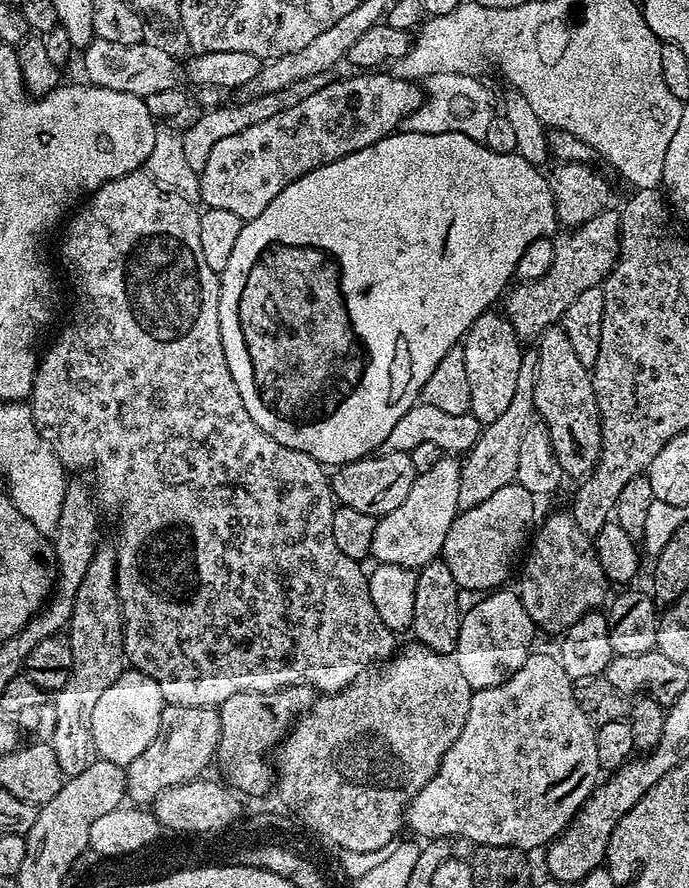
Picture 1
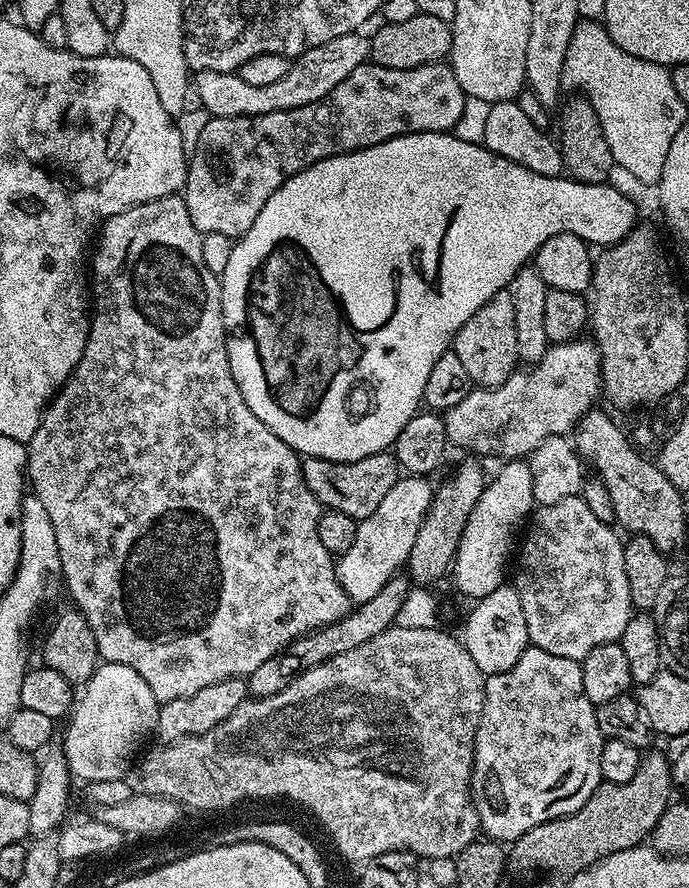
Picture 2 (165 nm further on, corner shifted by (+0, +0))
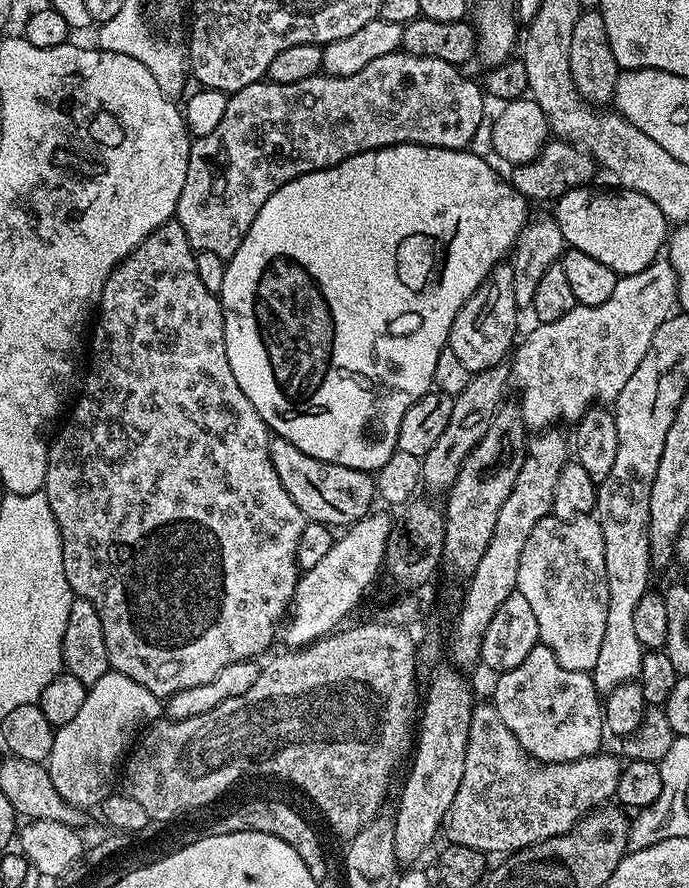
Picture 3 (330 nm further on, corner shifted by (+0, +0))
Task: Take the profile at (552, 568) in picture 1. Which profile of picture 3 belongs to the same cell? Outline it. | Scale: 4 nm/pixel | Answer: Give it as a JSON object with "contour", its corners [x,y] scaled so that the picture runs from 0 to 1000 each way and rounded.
{"contour":[[[797,579],[787,583],[763,615],[758,618],[758,630],[752,633],[749,667],[763,673],[775,697],[781,699],[784,724],[804,734],[804,741],[821,755],[858,758],[862,745],[868,745],[868,732],[874,727],[874,714],[880,714],[880,682],[882,681],[882,648],[880,646],[880,615],[874,606],[871,587],[865,583],[811,586]]]}

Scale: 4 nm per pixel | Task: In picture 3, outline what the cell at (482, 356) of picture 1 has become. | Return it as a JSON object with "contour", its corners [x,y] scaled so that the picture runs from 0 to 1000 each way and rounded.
{"contour":[[[727,295],[697,319],[694,327],[682,331],[671,349],[665,349],[665,358],[659,358],[659,367],[653,367],[649,392],[676,411],[676,417],[688,421],[730,410],[739,404],[752,383],[749,355],[752,348],[746,336],[743,300],[742,296]]]}

